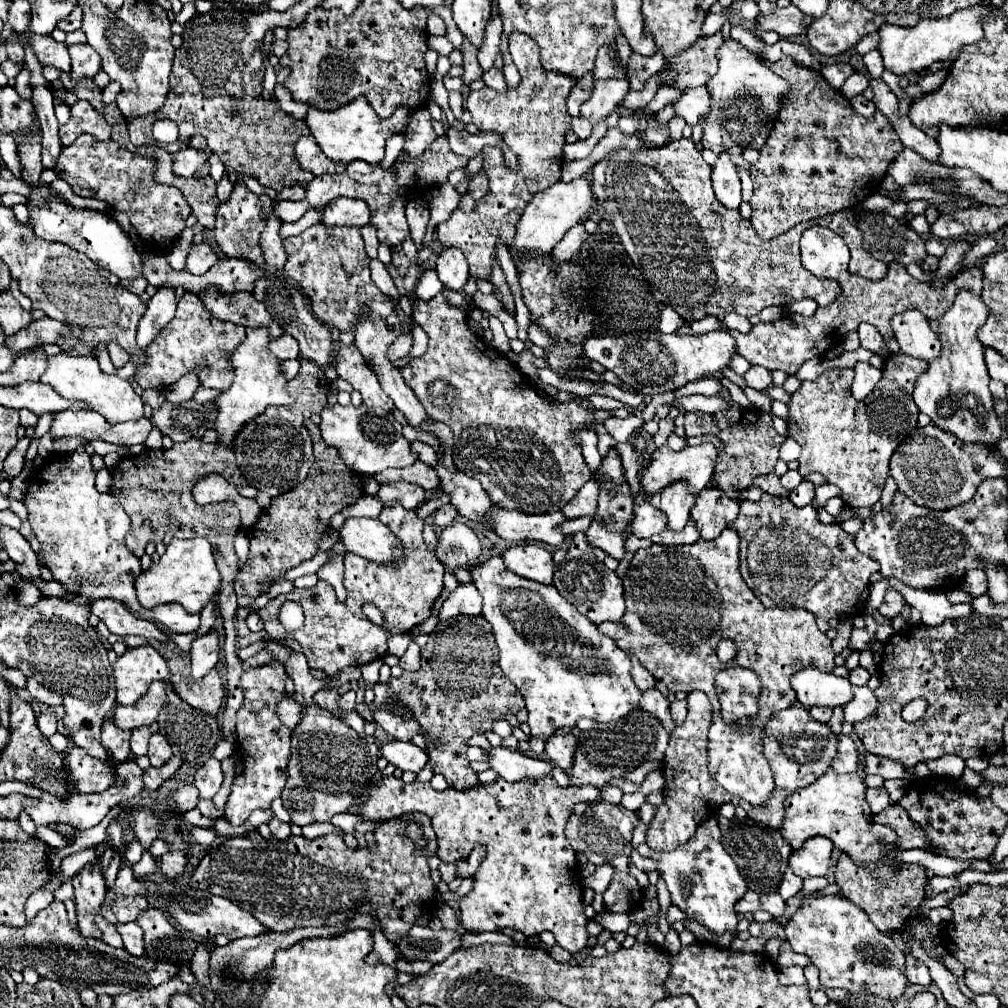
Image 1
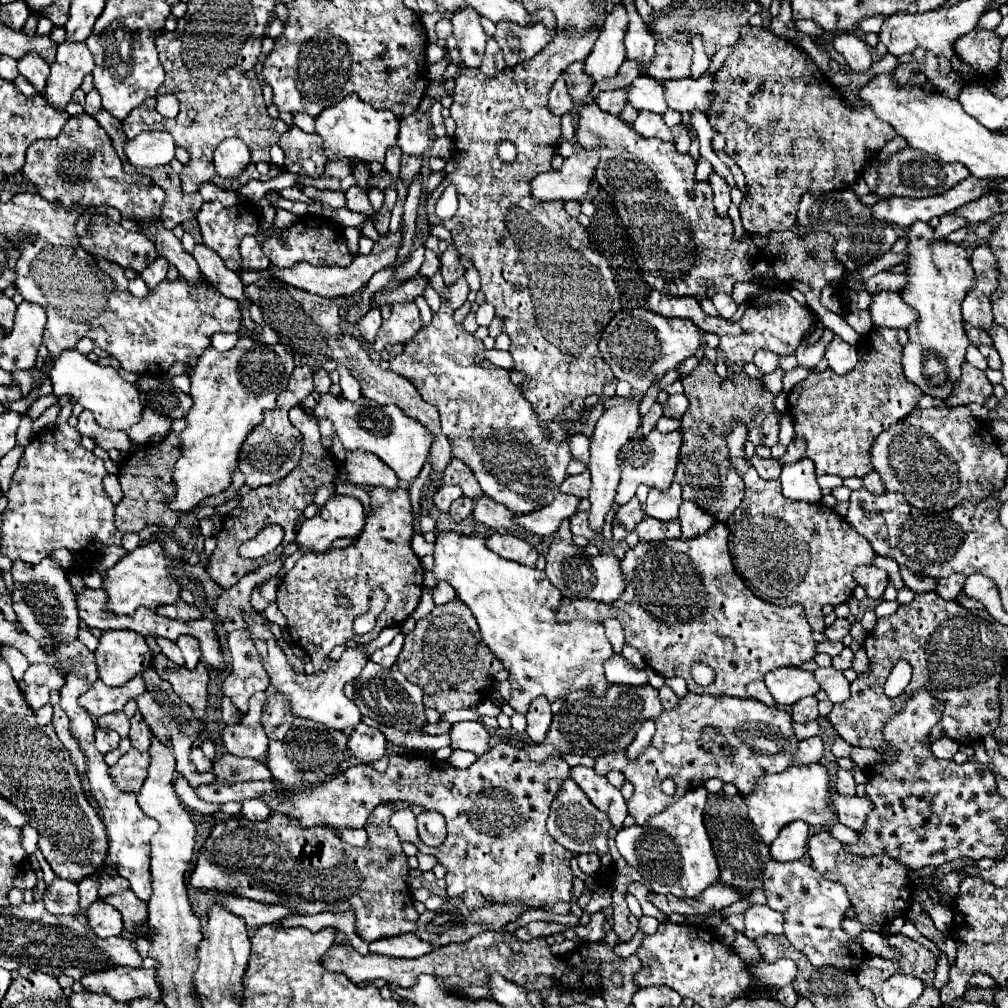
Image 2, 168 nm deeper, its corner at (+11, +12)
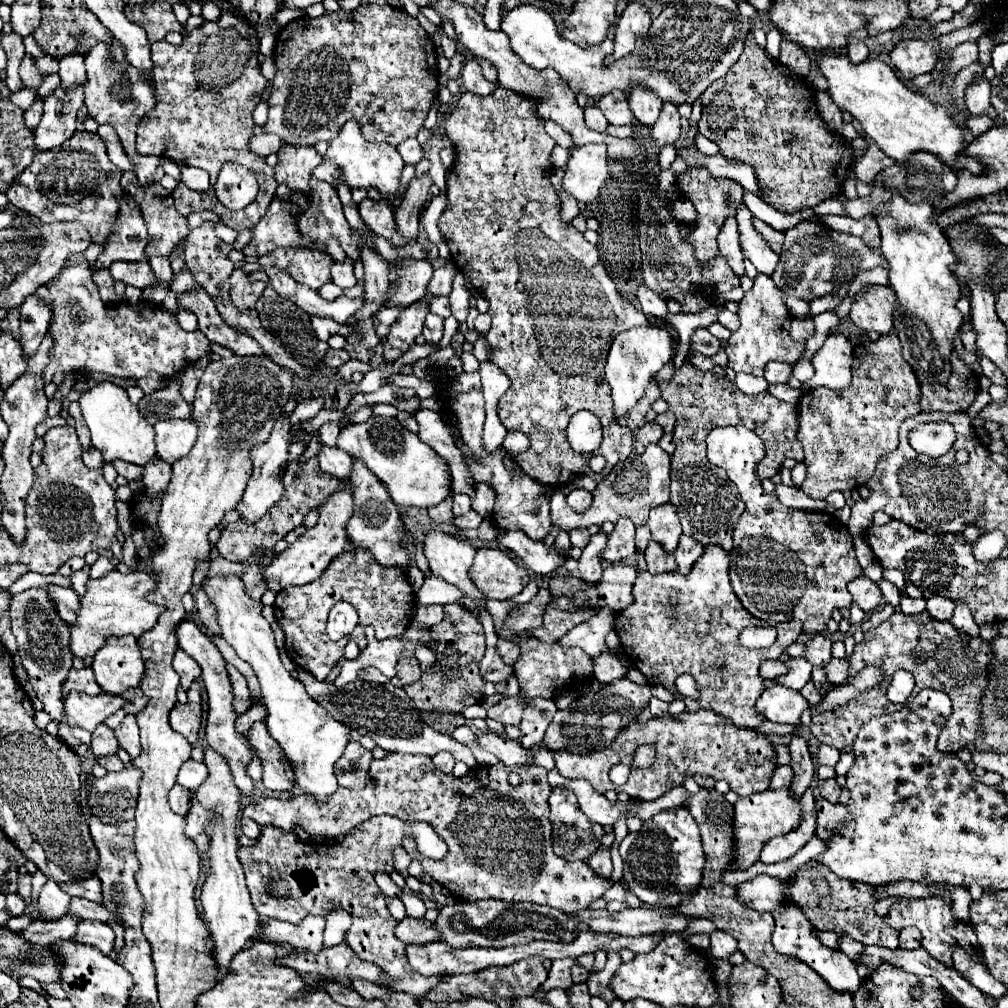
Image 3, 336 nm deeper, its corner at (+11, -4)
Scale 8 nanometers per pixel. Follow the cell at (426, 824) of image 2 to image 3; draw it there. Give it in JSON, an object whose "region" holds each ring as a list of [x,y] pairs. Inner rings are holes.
{"region":[[[376,816],[366,820],[364,824],[360,824],[360,828],[354,828],[352,832],[348,832],[348,836],[342,840],[342,844],[316,844],[316,842],[300,842],[294,834],[284,832],[282,828],[276,826],[266,826],[260,840],[254,846],[240,846],[238,850],[238,858],[242,862],[244,874],[246,874],[246,884],[248,890],[252,894],[252,904],[256,908],[256,912],[262,918],[278,918],[278,920],[286,920],[286,922],[300,922],[302,918],[306,918],[308,914],[316,914],[316,916],[328,916],[330,910],[334,908],[344,908],[346,912],[350,912],[352,916],[352,928],[346,932],[346,944],[356,952],[356,956],[360,960],[372,962],[376,964],[384,976],[388,976],[388,980],[392,980],[392,990],[396,992],[408,992],[416,998],[424,998],[436,984],[440,976],[422,976],[418,972],[412,970],[412,966],[406,960],[404,948],[406,944],[400,942],[394,936],[394,928],[396,928],[396,920],[390,916],[388,908],[386,908],[386,900],[384,894],[380,892],[380,888],[374,882],[374,872],[376,870],[394,870],[394,860],[392,860],[392,850],[394,846],[402,844],[402,838],[406,834],[412,834],[417,849],[427,858],[433,860],[442,860],[448,851],[446,842],[436,832],[428,826],[428,824],[404,824],[402,820],[394,818],[394,816]],[[272,880],[288,880],[290,884],[290,896],[284,898],[272,898],[268,894],[268,886],[272,884]]]}

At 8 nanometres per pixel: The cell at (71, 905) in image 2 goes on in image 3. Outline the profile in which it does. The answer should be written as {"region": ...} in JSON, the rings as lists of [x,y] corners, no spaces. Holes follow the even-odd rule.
{"region":[[[48,880],[40,890],[40,912],[46,920],[58,920],[66,914],[70,904],[70,896],[58,888],[56,882]]]}

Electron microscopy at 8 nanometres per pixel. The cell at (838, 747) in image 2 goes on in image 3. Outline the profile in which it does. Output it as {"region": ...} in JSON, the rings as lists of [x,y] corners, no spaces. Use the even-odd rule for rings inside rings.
{"region":[[[824,744],[820,746],[820,750],[816,754],[818,764],[826,764],[826,766],[834,766],[838,762],[838,758],[840,758],[840,752],[836,752],[836,748],[824,746]]]}

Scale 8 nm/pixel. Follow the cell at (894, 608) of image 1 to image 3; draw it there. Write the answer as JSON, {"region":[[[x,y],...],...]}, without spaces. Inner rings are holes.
{"region":[[[858,576],[848,584],[848,590],[852,594],[852,600],[856,606],[860,606],[866,614],[874,612],[882,604],[882,592],[876,582],[872,582],[868,576]]]}

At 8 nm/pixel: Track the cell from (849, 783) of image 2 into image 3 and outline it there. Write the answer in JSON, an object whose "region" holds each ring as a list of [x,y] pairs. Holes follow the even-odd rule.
{"region":[[[834,778],[830,780],[818,780],[818,790],[820,790],[820,796],[826,798],[828,802],[836,804],[838,802],[838,796],[840,796],[840,786],[836,784]]]}

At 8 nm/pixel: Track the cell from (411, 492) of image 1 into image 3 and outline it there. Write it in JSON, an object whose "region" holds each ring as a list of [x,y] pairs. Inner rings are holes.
{"region":[[[326,444],[320,446],[318,452],[318,462],[320,462],[320,470],[328,472],[340,480],[346,480],[350,476],[352,470],[352,456],[348,456],[344,450],[340,448],[330,448]]]}

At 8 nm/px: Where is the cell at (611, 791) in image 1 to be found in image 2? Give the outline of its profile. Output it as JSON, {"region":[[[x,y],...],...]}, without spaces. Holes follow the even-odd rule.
{"region":[[[574,766],[570,772],[570,778],[574,778],[574,782],[586,792],[591,802],[608,814],[614,827],[618,830],[623,828],[628,812],[626,812],[624,798],[616,786],[606,782],[604,776],[598,776],[594,768],[586,768],[586,766]]]}

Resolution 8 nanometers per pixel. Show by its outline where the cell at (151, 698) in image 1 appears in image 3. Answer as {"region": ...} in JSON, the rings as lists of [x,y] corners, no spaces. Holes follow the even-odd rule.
{"region":[[[72,690],[64,698],[64,716],[68,726],[80,726],[92,732],[98,724],[102,724],[112,712],[120,710],[124,704],[126,700],[120,696],[108,696],[108,694],[90,696]]]}

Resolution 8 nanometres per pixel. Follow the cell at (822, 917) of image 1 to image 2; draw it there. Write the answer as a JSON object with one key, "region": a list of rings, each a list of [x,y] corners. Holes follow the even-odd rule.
{"region":[[[776,862],[764,866],[764,890],[768,906],[784,916],[784,934],[788,942],[804,952],[814,968],[832,966],[848,972],[858,972],[866,960],[866,952],[858,936],[850,936],[842,928],[842,920],[850,908],[846,888],[826,880],[806,862]]]}

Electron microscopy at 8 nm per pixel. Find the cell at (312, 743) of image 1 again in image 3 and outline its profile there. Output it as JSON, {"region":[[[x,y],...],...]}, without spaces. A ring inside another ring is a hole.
{"region":[[[263,721],[252,724],[252,728],[248,730],[248,740],[250,740],[252,748],[256,750],[260,762],[262,762],[264,786],[268,790],[276,790],[276,792],[292,790],[294,772],[292,772],[290,764],[286,762],[280,744],[268,734]]]}

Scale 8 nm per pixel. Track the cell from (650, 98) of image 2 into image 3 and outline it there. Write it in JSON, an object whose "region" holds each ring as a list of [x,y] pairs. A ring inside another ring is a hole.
{"region":[[[618,90],[594,100],[592,104],[604,112],[604,116],[608,118],[610,124],[616,124],[616,126],[634,124],[634,114],[628,106],[628,98]]]}

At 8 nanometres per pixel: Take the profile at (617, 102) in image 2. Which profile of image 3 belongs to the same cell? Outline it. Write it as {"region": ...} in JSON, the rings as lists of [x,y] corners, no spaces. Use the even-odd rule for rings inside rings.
{"region":[[[596,106],[584,108],[584,122],[588,124],[588,128],[592,128],[596,132],[604,132],[608,126],[608,120],[604,118],[604,114]]]}

